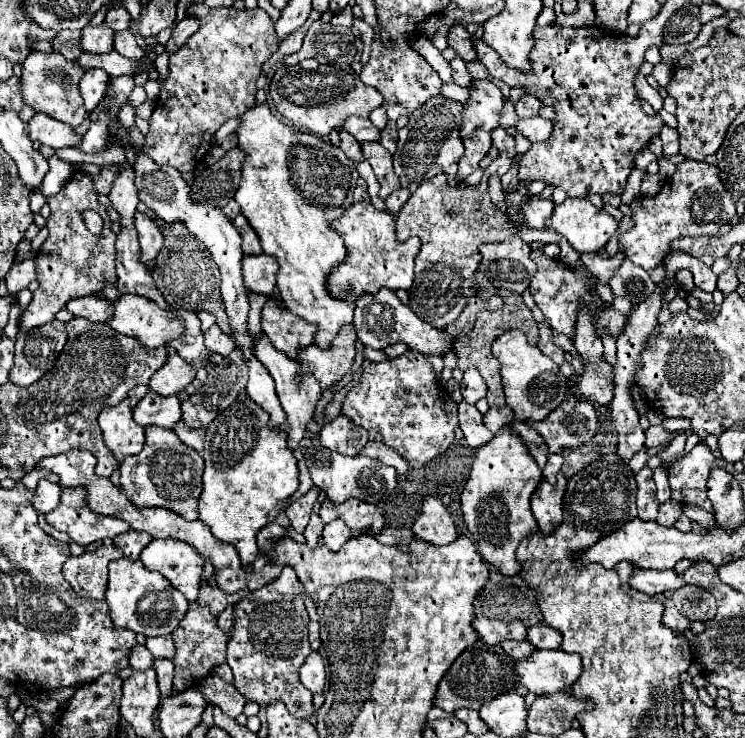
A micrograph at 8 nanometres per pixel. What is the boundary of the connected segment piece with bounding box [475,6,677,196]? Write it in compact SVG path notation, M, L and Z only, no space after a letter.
M663 6L659 16L655 20L645 22L637 36L609 34L605 30L599 30L597 26L567 28L557 22L549 26L535 26L535 46L533 46L533 52L529 54L533 64L531 72L519 72L509 68L497 56L497 52L493 52L483 40L475 40L479 60L487 66L493 78L501 78L509 86L521 86L525 88L527 94L533 94L539 100L543 100L545 106L555 108L555 126L551 136L541 144L531 144L531 148L521 158L521 168L519 168L521 180L541 180L549 186L567 190L569 196L587 196L589 192L595 192L595 194L623 192L625 180L633 170L635 154L647 148L649 140L657 136L665 124L659 114L647 116L643 112L641 98L635 92L633 80L639 72L639 66L645 62L645 52L651 46L663 44L663 26L669 20L669 16L675 12L673 8L677 6Z

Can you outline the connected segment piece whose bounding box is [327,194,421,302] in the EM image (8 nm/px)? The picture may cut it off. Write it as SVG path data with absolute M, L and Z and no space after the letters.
M369 194L363 196L363 202L353 204L341 220L333 222L333 228L343 236L347 258L335 268L327 280L327 288L335 298L355 302L365 292L377 292L379 288L389 290L409 290L413 284L413 260L421 248L417 238L399 242L395 236L395 218L389 212L381 212L371 204Z

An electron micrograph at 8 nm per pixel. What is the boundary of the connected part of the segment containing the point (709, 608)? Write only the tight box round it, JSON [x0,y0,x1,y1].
[665,586,717,622]

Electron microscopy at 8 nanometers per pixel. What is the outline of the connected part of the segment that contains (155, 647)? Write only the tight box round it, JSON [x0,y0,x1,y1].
[145,636,175,658]

